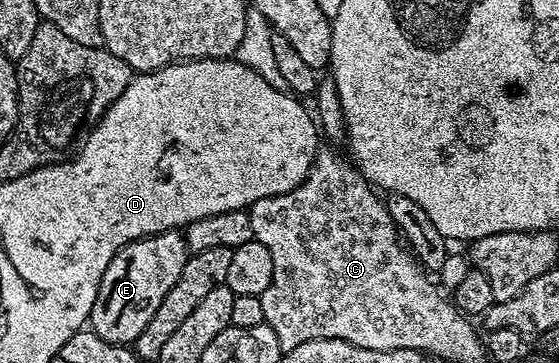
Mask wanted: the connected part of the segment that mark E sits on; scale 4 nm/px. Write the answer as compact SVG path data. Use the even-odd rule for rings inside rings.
M175 229L131 241L119 249L100 280L90 318L92 332L111 345L131 346L142 335L146 323L150 323L154 311L158 311L162 299L166 299L170 287L178 283L178 275L182 275L189 256L183 232Z

